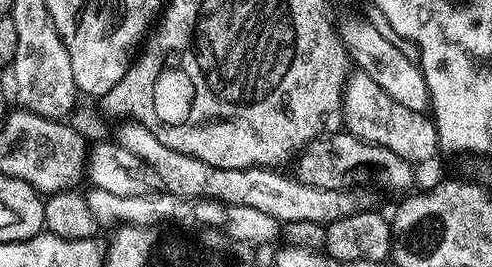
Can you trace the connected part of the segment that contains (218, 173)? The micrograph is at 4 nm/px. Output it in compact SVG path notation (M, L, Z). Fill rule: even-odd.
M138 124L123 130L119 134L119 142L131 154L136 154L143 162L148 162L161 177L167 181L166 189L184 199L210 200L223 202L226 206L244 206L257 212L265 212L282 224L293 220L313 220L324 224L333 220L341 220L355 213L357 203L351 199L351 190L326 190L313 188L300 182L294 176L286 178L278 174L275 168L251 166L248 170L237 168L221 168L213 164L205 164L205 160L191 158L188 154L177 152L157 140L153 132L149 132Z

